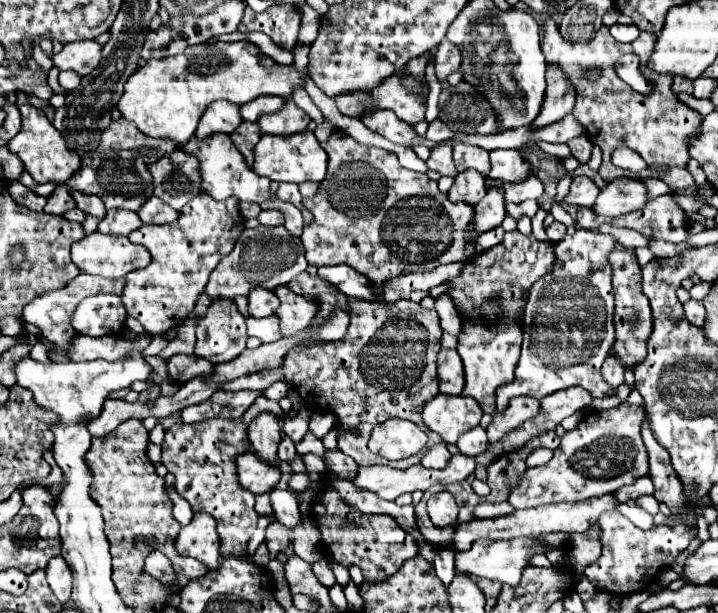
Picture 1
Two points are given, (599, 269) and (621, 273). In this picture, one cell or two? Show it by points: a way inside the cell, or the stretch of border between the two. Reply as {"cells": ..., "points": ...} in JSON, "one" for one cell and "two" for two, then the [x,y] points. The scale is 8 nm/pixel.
{"cells":"two","points":[[610,352],[615,341],[613,320],[615,299],[611,284],[612,268],[610,263],[608,263],[608,255],[618,246]]}

